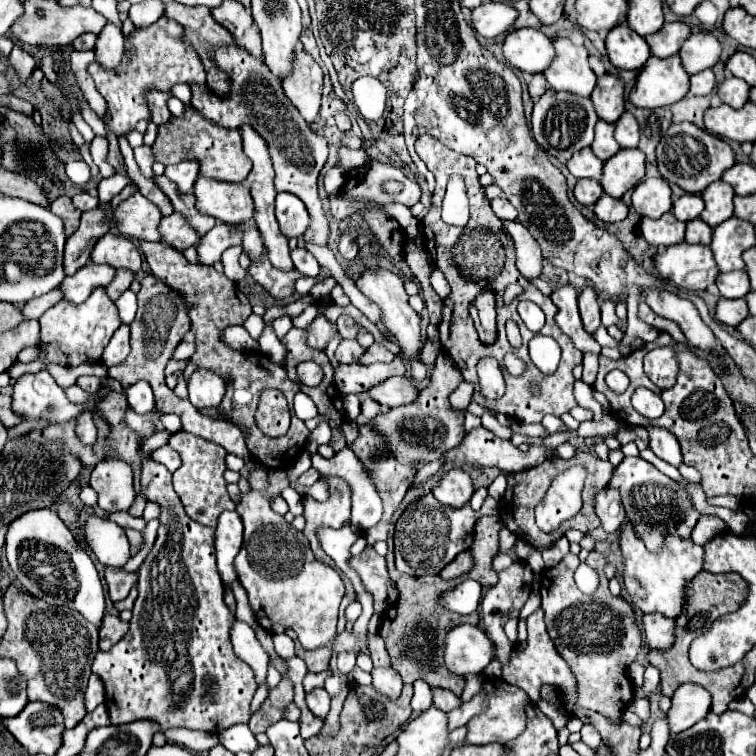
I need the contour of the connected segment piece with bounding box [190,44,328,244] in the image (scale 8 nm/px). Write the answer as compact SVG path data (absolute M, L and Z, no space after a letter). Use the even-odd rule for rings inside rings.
M220 46L216 52L210 52L212 62L216 62L218 70L226 72L230 78L230 92L226 96L214 94L208 86L190 86L192 100L190 104L204 114L208 120L224 126L224 128L240 128L242 124L252 126L268 144L274 170L276 170L276 190L296 194L306 208L312 208L312 222L306 238L316 244L328 242L328 220L322 210L322 202L318 198L318 174L328 158L328 140L310 130L306 120L298 114L292 102L286 98L282 90L282 80L270 72L264 58L250 54L246 48Z

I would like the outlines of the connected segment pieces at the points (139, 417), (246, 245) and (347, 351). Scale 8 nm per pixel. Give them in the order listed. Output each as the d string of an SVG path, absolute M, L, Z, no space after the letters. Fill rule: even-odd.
M132 410L126 412L126 424L138 432L140 440L146 440L148 436L154 434L156 420L158 420L158 412L148 412L148 414L136 414Z
M252 224L252 226L244 226L244 242L242 242L242 248L244 252L254 260L262 254L262 248L264 248L264 242L262 242L262 236L260 236L260 230Z
M342 340L340 346L338 346L338 350L336 350L336 358L342 364L354 364L364 354L366 354L366 348L362 348L356 340Z

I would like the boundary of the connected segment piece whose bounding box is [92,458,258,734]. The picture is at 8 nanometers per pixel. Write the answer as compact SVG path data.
M152 458L142 460L142 494L146 494L148 500L156 500L160 504L160 508L162 508L158 538L156 538L152 550L148 552L148 556L144 558L142 566L138 568L138 598L134 602L130 630L108 652L100 650L96 654L96 658L94 658L94 664L92 664L92 672L102 678L104 688L106 688L106 708L108 708L108 714L110 714L110 722L112 724L128 724L128 722L136 722L136 720L152 720L152 722L156 722L160 726L160 730L190 728L190 730L204 730L204 732L210 732L210 734L220 734L222 730L226 730L226 728L230 728L234 724L248 724L248 720L250 720L250 702L252 702L252 696L254 696L258 684L254 680L252 668L234 654L234 648L232 648L232 642L230 642L230 630L232 630L234 614L224 604L224 582L222 582L222 578L218 574L218 568L216 568L216 562L214 562L214 528L202 526L202 524L198 524L196 520L192 520L186 514L178 494L174 492L172 472L166 466L154 462Z

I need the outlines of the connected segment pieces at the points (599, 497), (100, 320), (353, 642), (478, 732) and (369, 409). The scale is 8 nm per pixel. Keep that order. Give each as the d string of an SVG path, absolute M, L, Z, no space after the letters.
M606 486L604 490L596 494L596 514L602 520L602 528L608 534L618 532L622 528L626 514L624 514L624 506L622 506L618 490Z
M96 288L86 302L82 304L72 304L66 300L60 300L54 308L46 310L40 318L40 358L30 362L30 364L22 364L16 362L14 366L10 366L8 376L12 380L16 380L18 376L26 374L26 372L38 372L44 370L44 366L48 362L60 364L60 366L78 366L78 364L96 364L102 358L102 352L106 348L106 344L110 342L112 334L118 330L118 326L122 324L122 320L118 318L118 310L114 306L114 302L108 298L104 288Z
M270 470L268 488L264 492L250 490L250 494L242 494L242 500L236 506L236 512L244 522L244 544L234 562L238 580L248 592L258 624L270 634L280 634L286 628L292 628L298 634L300 644L308 650L334 644L334 654L344 650L358 652L366 646L366 638L360 640L348 632L340 636L336 634L338 606L344 596L340 572L318 562L304 532L296 530L270 506L270 500L280 496L288 486L286 470Z
M486 680L484 690L488 696L488 710L474 716L466 724L468 726L466 742L468 744L490 744L490 742L506 744L514 740L518 734L522 734L522 730L526 728L526 706L530 704L530 698L526 698L526 694L518 690L518 686L512 686L504 680Z
M368 394L362 396L362 418L366 418L366 422L370 422L370 418L376 416L376 410L374 408L380 408L378 402L372 402L372 398Z

